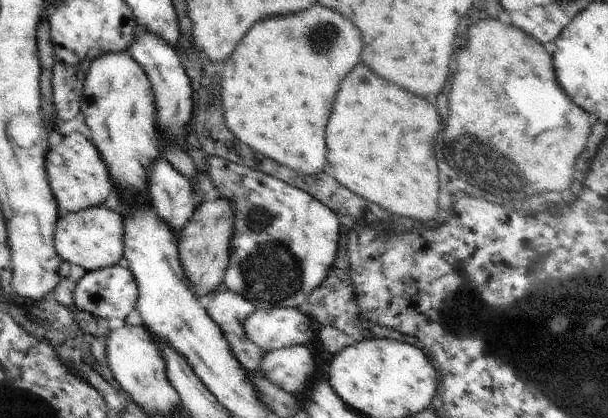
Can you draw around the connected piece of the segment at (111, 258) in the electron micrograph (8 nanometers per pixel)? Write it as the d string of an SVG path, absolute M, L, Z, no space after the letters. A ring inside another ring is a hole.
M103 205L67 213L56 223L54 247L59 258L83 268L86 272L111 267L123 257L121 215Z

